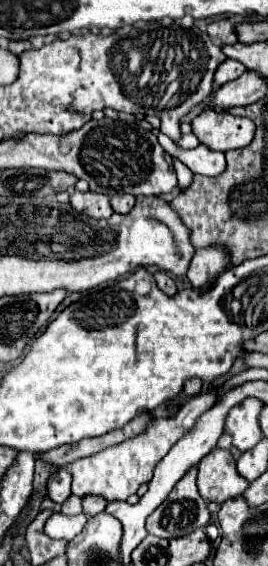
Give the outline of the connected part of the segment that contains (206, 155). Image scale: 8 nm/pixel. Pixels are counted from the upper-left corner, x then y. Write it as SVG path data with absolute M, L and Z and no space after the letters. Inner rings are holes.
M160 132L157 136L158 142L163 149L173 157L179 158L191 172L205 174L205 176L219 176L225 170L225 154L211 150L203 144L197 148L186 150L177 147L167 135Z

